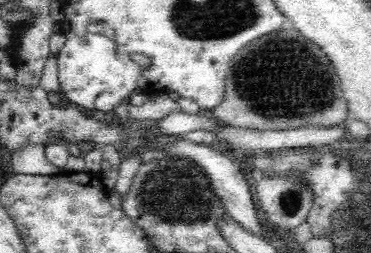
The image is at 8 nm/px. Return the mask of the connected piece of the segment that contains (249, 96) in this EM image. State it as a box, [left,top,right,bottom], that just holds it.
[211,20,352,132]

